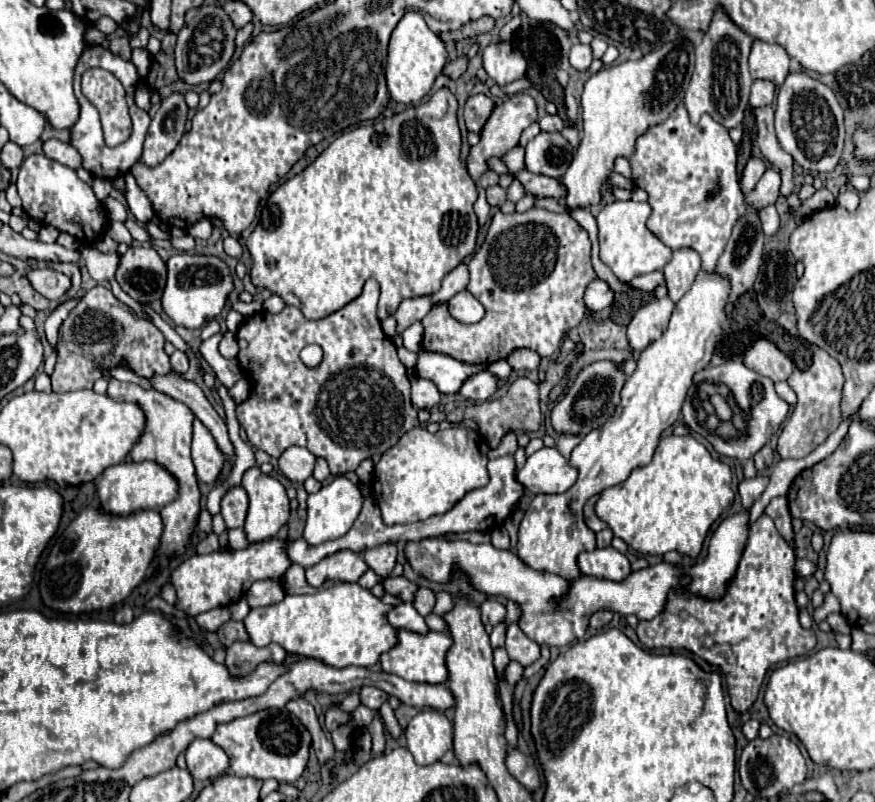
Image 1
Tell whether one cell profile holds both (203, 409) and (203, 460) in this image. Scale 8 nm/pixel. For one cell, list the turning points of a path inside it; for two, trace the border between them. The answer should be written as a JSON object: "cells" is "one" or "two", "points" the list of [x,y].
{"cells":"two","points":[[196,418],[199,418],[202,424],[212,433],[214,440],[218,443],[218,448],[225,455]]}

